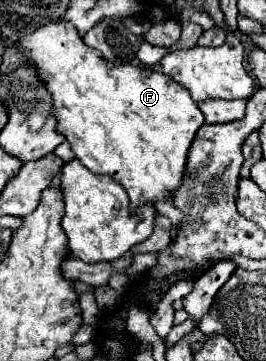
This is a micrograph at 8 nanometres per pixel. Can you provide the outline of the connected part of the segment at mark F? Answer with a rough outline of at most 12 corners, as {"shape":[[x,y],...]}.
{"shape":[[71,24],[21,40],[57,130],[131,206],[169,202],[205,124],[169,76]]}

